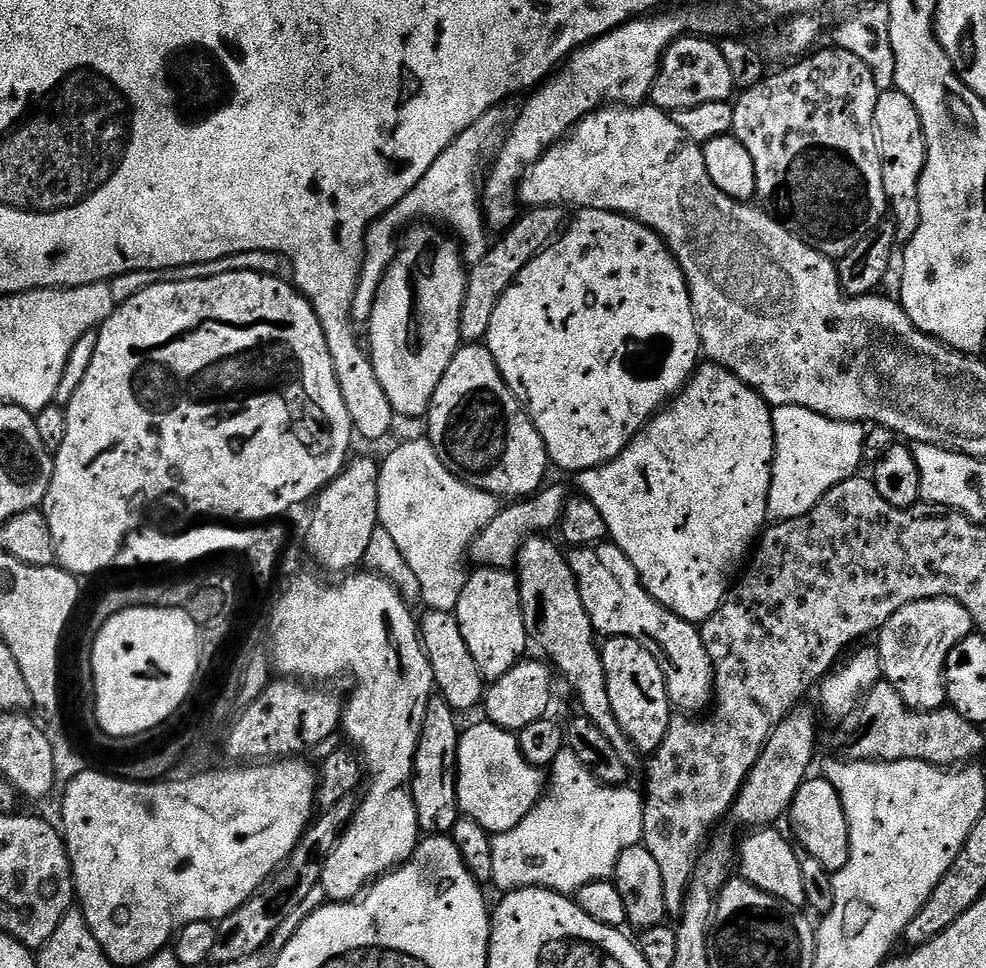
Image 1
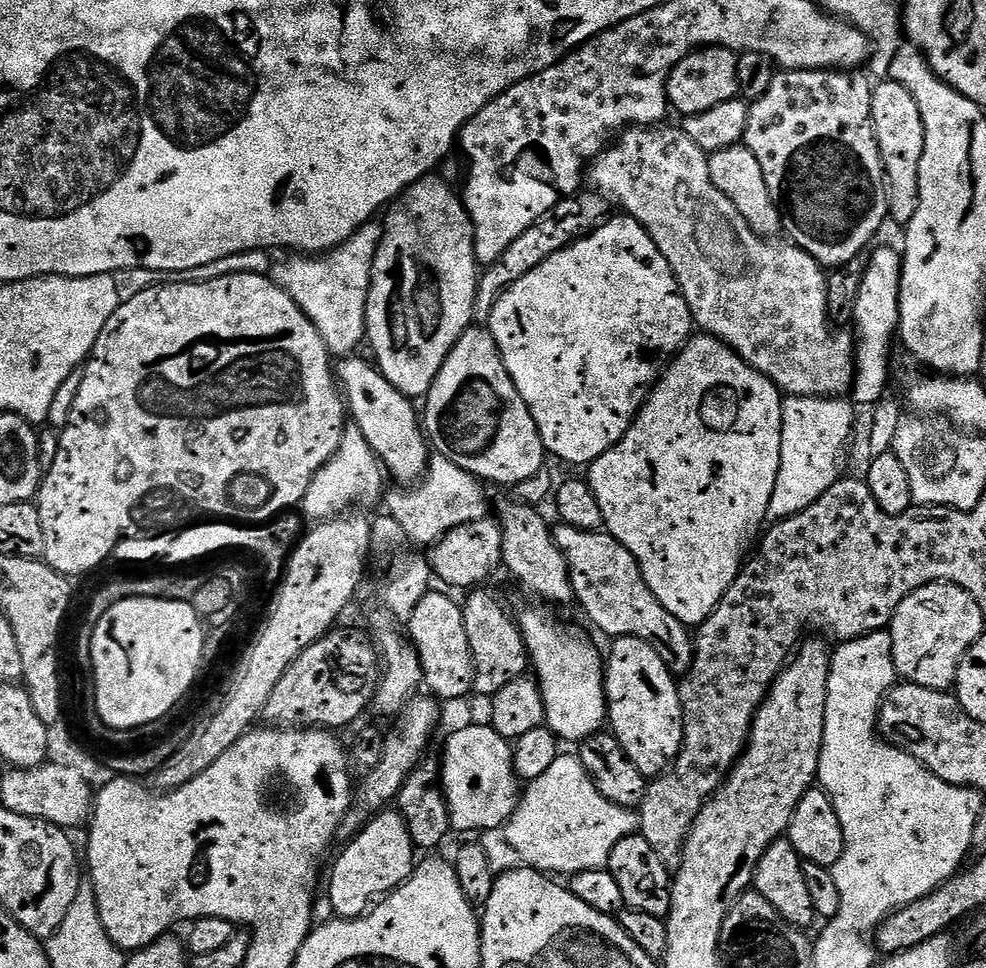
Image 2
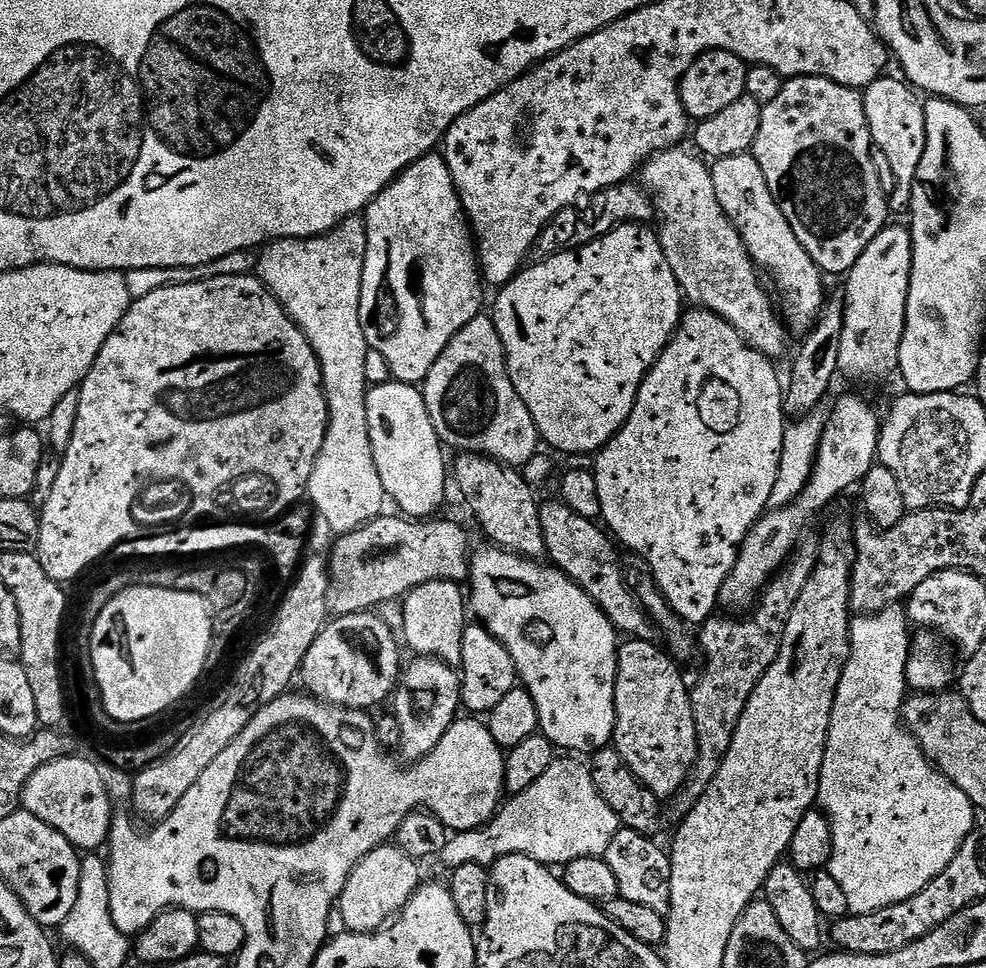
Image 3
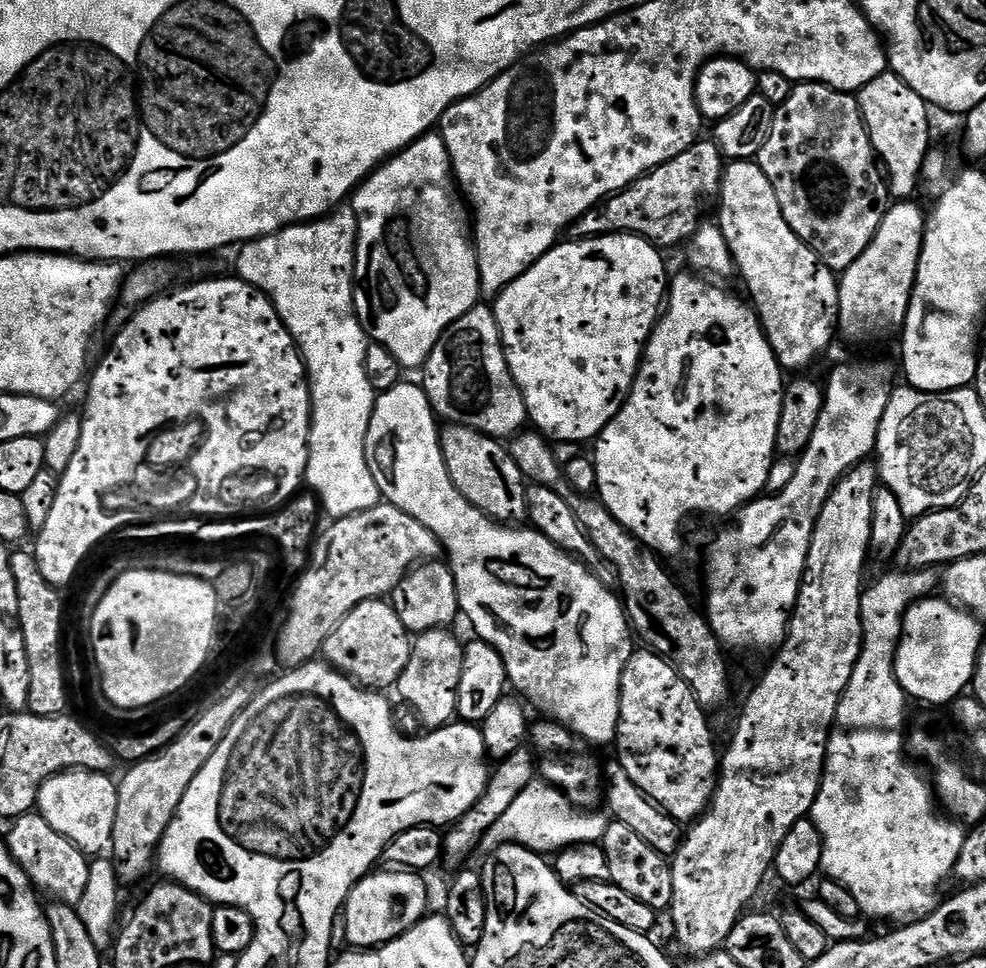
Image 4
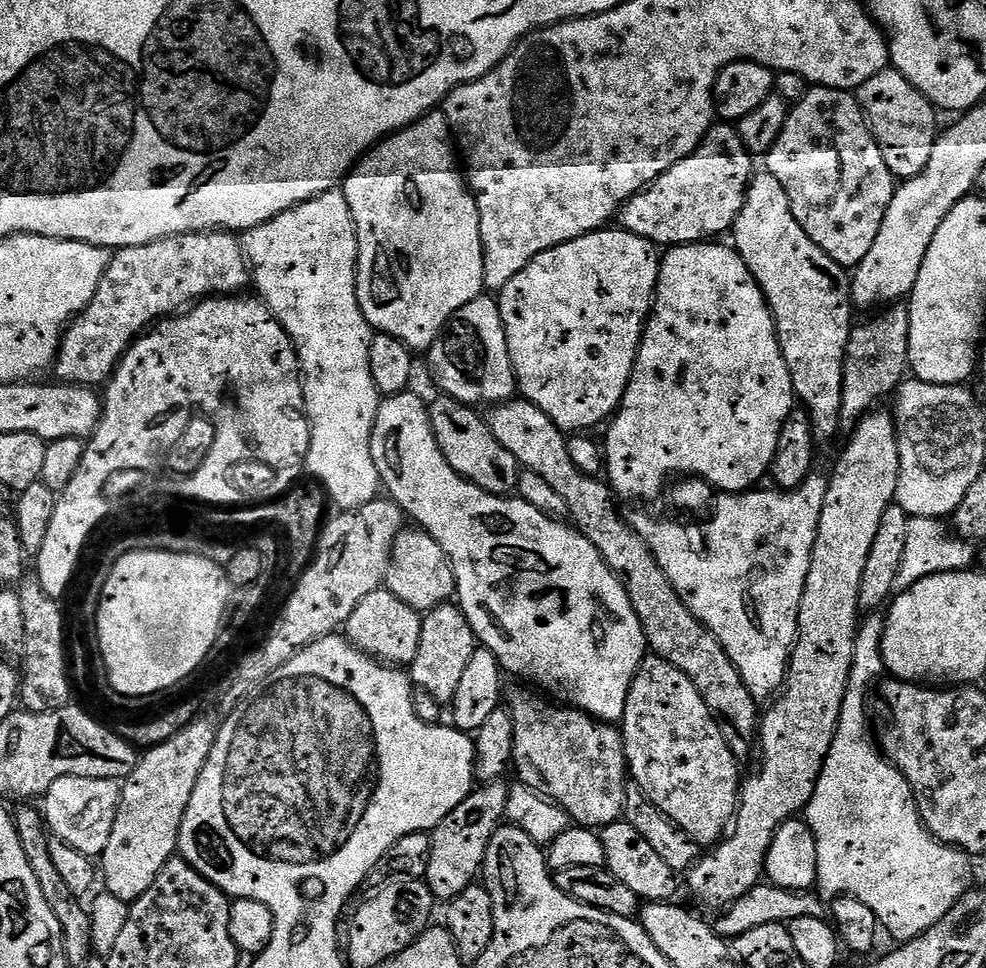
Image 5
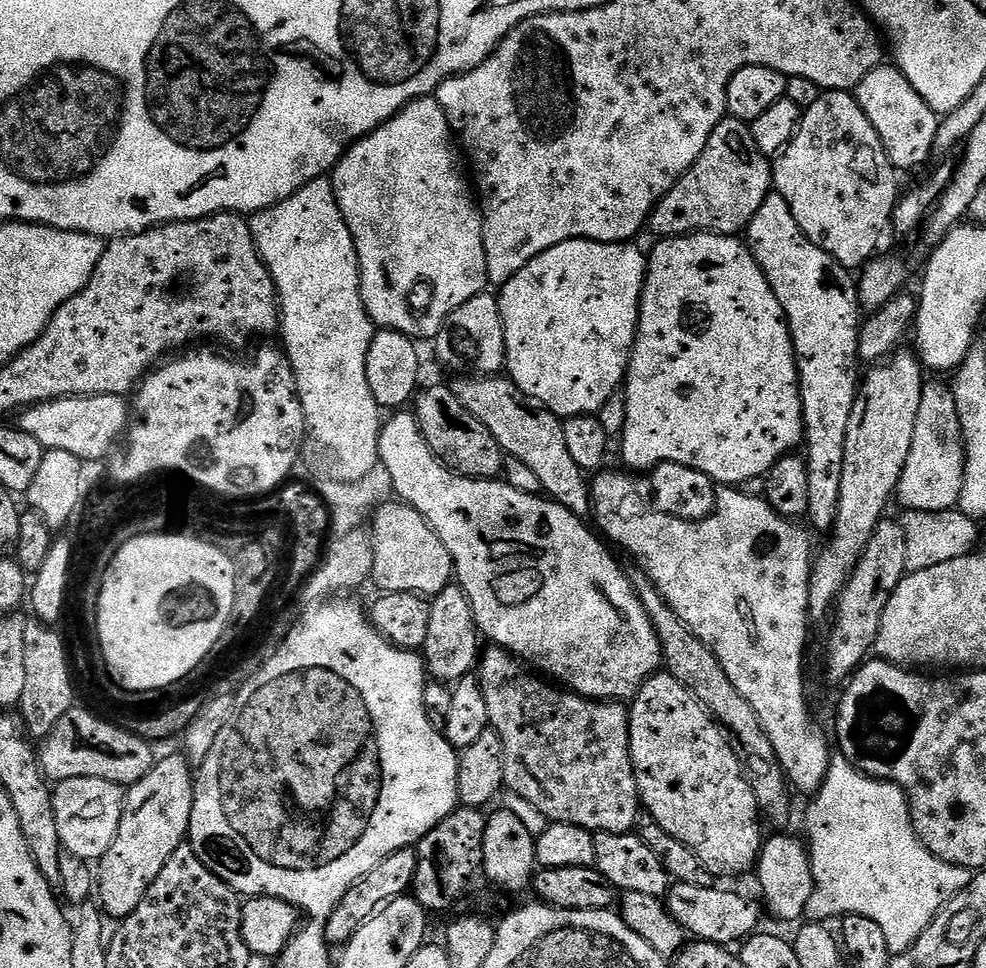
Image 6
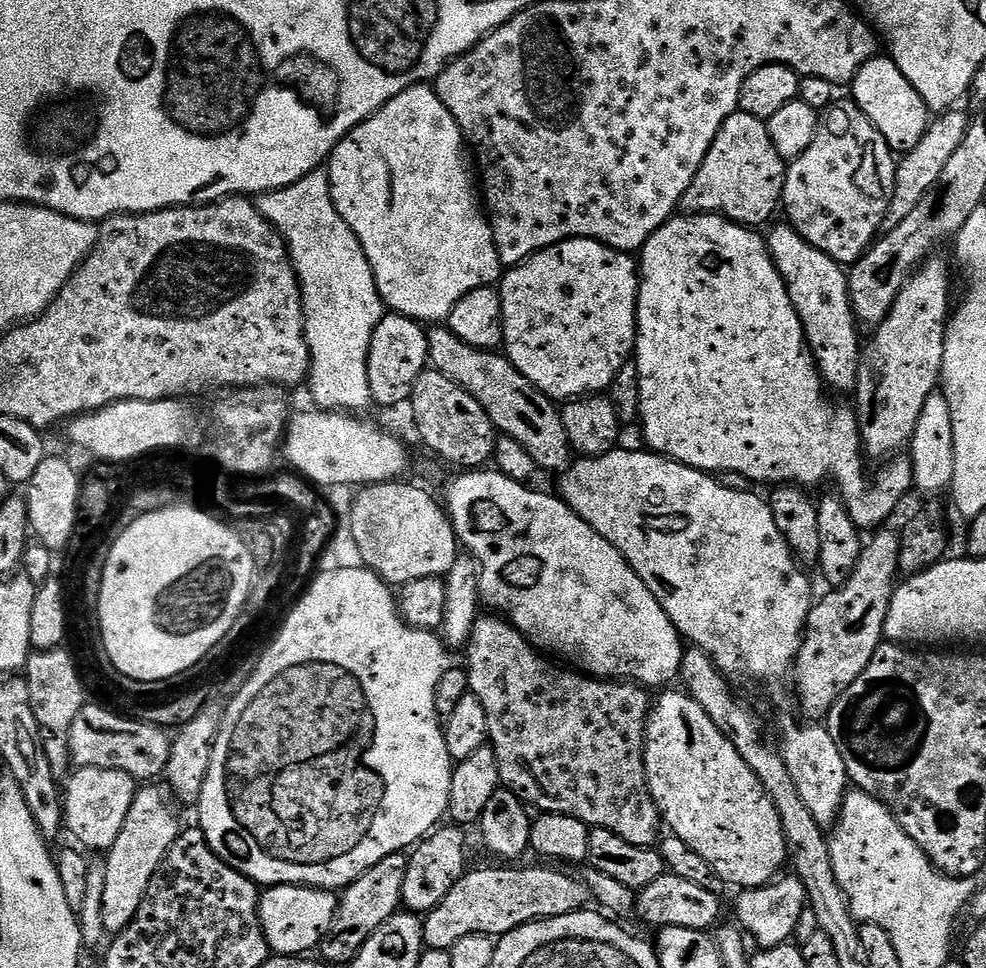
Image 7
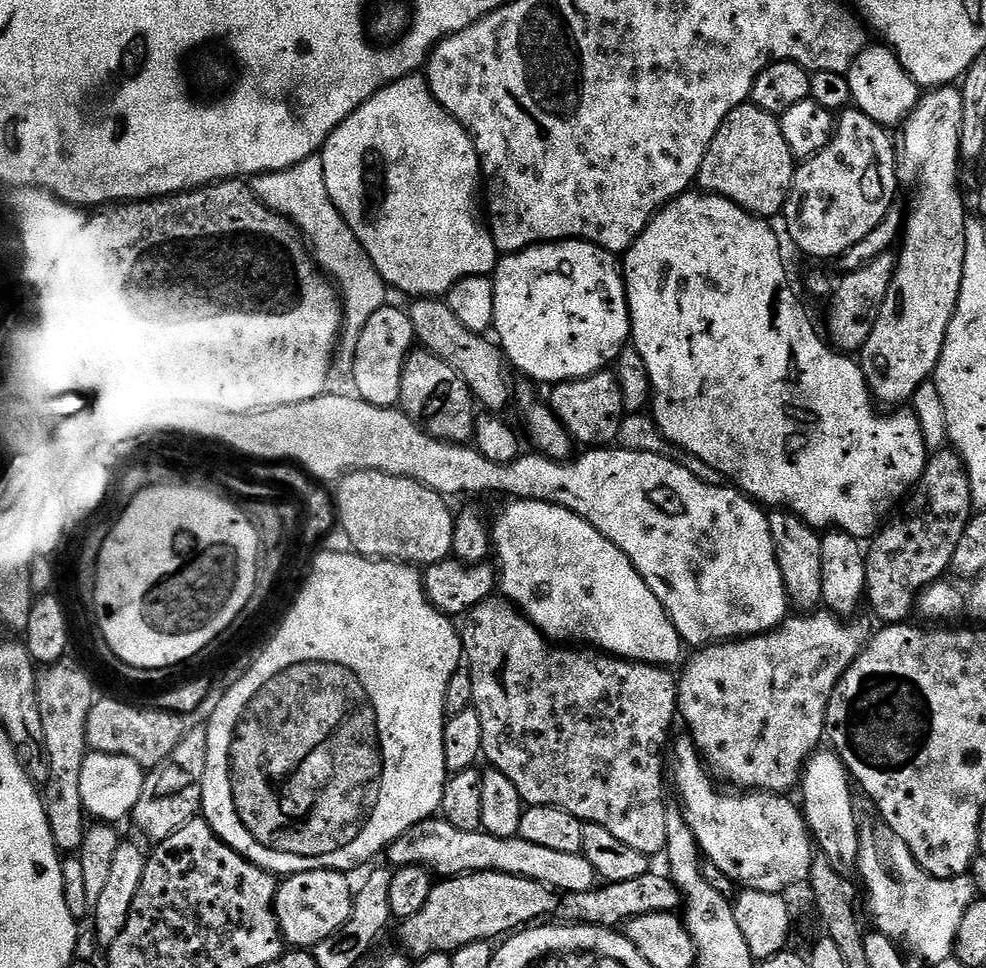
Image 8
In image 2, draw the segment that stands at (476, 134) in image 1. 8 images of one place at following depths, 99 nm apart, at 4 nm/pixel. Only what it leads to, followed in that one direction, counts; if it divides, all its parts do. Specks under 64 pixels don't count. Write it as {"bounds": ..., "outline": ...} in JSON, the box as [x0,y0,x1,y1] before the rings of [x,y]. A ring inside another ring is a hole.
{"bounds":[270,222,381,358],"outline":[[[369,222],[360,225],[346,242],[323,254],[292,254],[289,260],[273,263],[270,278],[314,322],[333,357],[347,358],[366,340],[366,306],[372,281],[372,267],[380,245],[381,225]]]}

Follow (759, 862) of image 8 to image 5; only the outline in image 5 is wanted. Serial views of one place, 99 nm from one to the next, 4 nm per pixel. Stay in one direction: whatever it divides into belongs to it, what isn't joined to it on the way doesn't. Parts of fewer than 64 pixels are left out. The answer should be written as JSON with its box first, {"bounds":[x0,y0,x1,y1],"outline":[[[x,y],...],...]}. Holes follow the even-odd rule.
{"bounds":[622,655,742,844],"outline":[[[645,655],[626,698],[622,731],[628,771],[635,787],[644,793],[650,803],[658,806],[662,814],[666,814],[682,830],[686,830],[686,834],[690,834],[696,844],[719,844],[729,831],[736,814],[742,787],[741,765],[730,746],[726,746],[726,738],[722,738],[720,725],[710,714],[706,702],[702,702],[702,694],[694,690],[694,682],[690,682],[690,678],[682,674],[682,670],[670,666],[670,662],[662,657]]]}

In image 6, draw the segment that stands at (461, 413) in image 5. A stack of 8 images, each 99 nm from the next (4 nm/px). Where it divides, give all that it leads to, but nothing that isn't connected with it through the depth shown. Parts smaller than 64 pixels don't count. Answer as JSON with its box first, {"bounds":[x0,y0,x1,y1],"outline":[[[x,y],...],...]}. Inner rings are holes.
{"bounds":[414,387,505,480],"outline":[[[451,387],[428,388],[423,392],[424,389],[415,397],[414,415],[432,453],[447,468],[452,469],[460,476],[470,476],[474,480],[490,480],[499,477],[504,467],[505,453],[500,451],[494,434],[490,434],[490,430],[486,430],[486,426],[482,426],[482,422],[478,422],[478,418],[474,418],[474,414],[470,414],[470,410],[466,410],[466,406],[462,406],[462,402],[458,402]]]}

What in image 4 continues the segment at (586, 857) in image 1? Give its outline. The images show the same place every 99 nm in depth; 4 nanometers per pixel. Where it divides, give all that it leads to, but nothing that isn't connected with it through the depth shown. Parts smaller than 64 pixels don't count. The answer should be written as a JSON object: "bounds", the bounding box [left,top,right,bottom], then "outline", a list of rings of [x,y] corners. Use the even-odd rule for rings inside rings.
{"bounds":[482,782,610,854],"outline":[[[533,782],[526,786],[514,798],[514,802],[506,809],[506,814],[490,826],[484,835],[482,848],[485,853],[501,848],[503,844],[517,844],[541,854],[559,854],[566,848],[576,844],[594,844],[603,841],[610,820],[607,815],[599,816],[596,810],[576,808],[560,791],[547,782]]]}

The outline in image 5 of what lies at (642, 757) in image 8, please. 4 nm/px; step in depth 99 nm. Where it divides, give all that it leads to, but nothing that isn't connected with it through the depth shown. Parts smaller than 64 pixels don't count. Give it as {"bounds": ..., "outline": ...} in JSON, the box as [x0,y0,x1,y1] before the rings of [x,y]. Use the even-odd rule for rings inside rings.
{"bounds":[506,688,630,830],"outline":[[[524,688],[506,696],[508,713],[514,718],[515,779],[543,800],[557,804],[573,825],[599,830],[617,823],[624,815],[630,787],[623,731],[615,723],[597,720],[578,708],[557,706]]]}

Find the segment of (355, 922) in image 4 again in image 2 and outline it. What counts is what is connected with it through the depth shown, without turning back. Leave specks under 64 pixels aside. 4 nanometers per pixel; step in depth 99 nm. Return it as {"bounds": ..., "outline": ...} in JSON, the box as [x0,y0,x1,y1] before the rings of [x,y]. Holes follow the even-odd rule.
{"bounds":[328,810,414,920],"outline":[[[385,810],[373,816],[361,828],[364,829],[345,846],[344,853],[333,862],[332,877],[328,880],[328,900],[336,911],[333,913],[346,920],[355,920],[357,916],[365,915],[377,901],[387,897],[399,884],[405,884],[414,867],[414,859],[412,860],[414,845],[399,811]]]}

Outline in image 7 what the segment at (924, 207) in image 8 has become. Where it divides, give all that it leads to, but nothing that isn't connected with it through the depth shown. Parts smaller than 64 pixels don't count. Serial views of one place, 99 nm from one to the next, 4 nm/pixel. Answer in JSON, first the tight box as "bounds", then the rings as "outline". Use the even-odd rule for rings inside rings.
{"bounds":[854,254,952,462],"outline":[[[933,254],[904,283],[898,298],[894,298],[890,314],[880,323],[879,328],[871,333],[872,341],[863,345],[854,389],[854,411],[860,427],[862,452],[868,460],[870,458],[880,462],[899,453],[896,451],[911,441],[914,426],[918,426],[918,414],[922,414],[922,406],[926,406],[926,398],[930,398],[930,394],[937,391],[942,370],[945,329],[950,320],[948,303],[951,300],[952,276],[948,273],[948,264],[939,254]]]}

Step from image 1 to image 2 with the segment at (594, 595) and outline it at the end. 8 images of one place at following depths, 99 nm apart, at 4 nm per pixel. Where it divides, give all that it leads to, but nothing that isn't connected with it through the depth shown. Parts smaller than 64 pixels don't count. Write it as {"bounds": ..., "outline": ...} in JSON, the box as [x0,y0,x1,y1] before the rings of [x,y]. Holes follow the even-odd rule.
{"bounds":[552,523,694,678],"outline":[[[557,523],[552,528],[552,537],[556,539],[558,550],[566,558],[566,566],[572,583],[572,594],[575,603],[584,607],[588,620],[608,638],[633,636],[642,638],[666,662],[672,675],[680,678],[692,664],[694,655],[694,636],[689,625],[684,624],[674,614],[670,614],[654,598],[650,586],[640,573],[638,562],[618,538],[606,530],[590,532],[578,530],[578,526]]]}

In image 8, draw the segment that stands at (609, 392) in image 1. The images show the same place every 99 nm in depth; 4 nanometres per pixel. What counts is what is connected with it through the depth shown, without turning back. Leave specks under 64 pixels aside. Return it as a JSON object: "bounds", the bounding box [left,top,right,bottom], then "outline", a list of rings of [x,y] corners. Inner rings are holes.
{"bounds":[494,240,632,386],"outline":[[[557,240],[543,244],[533,244],[531,248],[524,248],[520,252],[505,255],[496,265],[494,279],[494,329],[495,339],[498,341],[509,365],[520,372],[525,372],[532,380],[541,380],[545,386],[561,384],[567,380],[581,380],[593,376],[595,372],[603,372],[612,363],[619,361],[629,347],[632,335],[632,319],[628,313],[628,295],[624,289],[624,274],[617,257],[604,248],[590,243],[588,240]]]}

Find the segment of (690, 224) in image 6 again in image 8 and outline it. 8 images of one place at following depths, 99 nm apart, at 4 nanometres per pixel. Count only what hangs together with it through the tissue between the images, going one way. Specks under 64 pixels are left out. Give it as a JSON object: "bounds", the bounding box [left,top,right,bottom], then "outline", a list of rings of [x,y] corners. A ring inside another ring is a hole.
{"bounds":[696,102,798,218],"outline":[[[745,102],[722,122],[718,134],[714,134],[714,142],[710,142],[710,150],[706,150],[706,158],[702,158],[702,166],[696,175],[696,184],[703,191],[713,196],[721,196],[734,202],[739,208],[745,208],[753,216],[761,218],[779,217],[788,200],[788,191],[792,189],[792,179],[796,173],[798,161],[790,154],[790,146],[786,146],[786,137],[782,134],[782,126],[774,114],[762,110],[757,104]]]}

